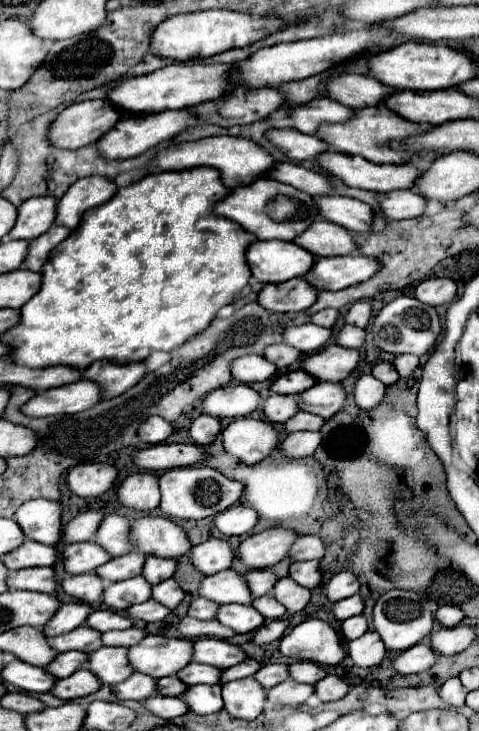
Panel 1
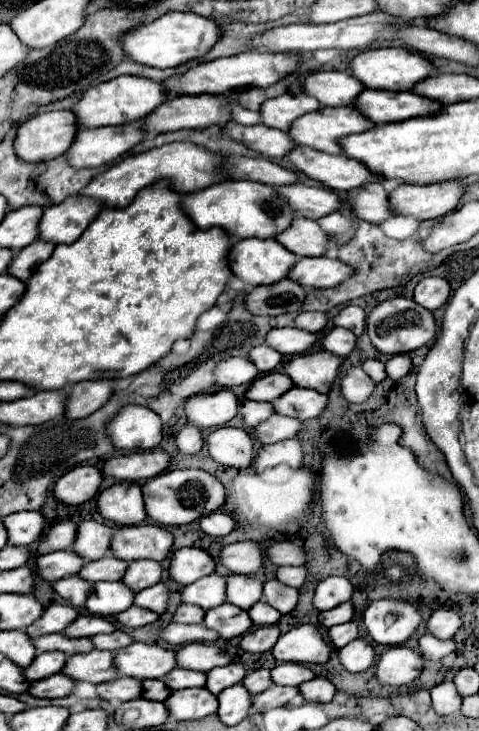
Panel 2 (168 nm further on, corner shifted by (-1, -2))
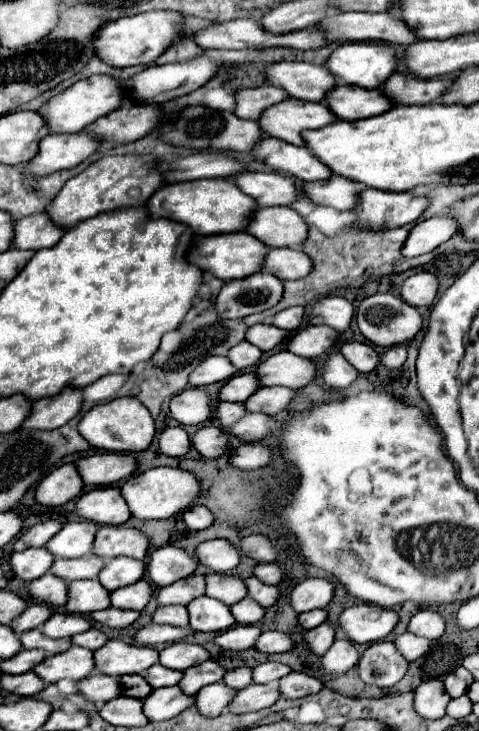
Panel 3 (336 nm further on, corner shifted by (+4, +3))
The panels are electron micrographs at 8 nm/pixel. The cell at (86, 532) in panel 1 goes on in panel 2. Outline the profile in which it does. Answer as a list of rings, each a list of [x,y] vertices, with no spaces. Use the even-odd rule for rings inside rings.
[[[63,521],[51,527],[51,531],[39,541],[37,553],[51,553],[59,549],[69,549],[75,541],[77,535],[77,525],[73,521]]]

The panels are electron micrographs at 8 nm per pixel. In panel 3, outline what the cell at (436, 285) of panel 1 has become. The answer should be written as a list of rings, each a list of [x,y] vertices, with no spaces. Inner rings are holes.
[[[418,272],[402,284],[402,298],[410,306],[430,306],[438,292],[438,278],[432,272]]]

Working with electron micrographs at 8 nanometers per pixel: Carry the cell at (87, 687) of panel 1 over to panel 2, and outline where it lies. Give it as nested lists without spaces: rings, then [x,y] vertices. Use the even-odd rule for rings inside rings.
[[[55,673],[53,677],[45,677],[41,681],[35,681],[29,685],[29,695],[33,697],[47,697],[47,699],[55,699],[55,697],[65,697],[69,695],[73,689],[73,679],[65,677],[63,673]]]

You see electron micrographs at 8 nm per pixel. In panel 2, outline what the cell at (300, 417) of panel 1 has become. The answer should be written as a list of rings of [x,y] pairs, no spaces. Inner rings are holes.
[[[275,413],[267,421],[257,425],[253,433],[263,445],[269,445],[269,443],[279,443],[279,441],[295,437],[299,429],[301,429],[301,421],[291,419],[291,417],[281,417]]]

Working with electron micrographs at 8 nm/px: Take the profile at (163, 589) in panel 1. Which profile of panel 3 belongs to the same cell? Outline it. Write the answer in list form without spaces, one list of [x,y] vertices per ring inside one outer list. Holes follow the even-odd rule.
[[[138,580],[136,584],[118,588],[112,592],[112,606],[124,610],[144,610],[150,602],[152,588],[146,580]]]

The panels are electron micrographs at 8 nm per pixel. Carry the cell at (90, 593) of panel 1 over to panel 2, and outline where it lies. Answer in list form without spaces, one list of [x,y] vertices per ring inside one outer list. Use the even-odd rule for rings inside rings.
[[[77,575],[63,577],[63,579],[55,581],[53,589],[73,607],[83,607],[85,605],[85,597],[89,595],[89,583],[85,583]]]

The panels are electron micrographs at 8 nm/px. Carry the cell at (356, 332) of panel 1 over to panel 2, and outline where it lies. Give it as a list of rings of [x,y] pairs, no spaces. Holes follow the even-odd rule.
[[[335,327],[321,339],[321,349],[327,353],[333,353],[337,357],[347,357],[355,347],[355,335],[349,333],[349,329]]]

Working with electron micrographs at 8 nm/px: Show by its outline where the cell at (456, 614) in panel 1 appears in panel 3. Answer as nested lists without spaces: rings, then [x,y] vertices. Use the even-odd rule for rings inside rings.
[[[420,610],[418,614],[412,616],[408,624],[408,630],[412,634],[418,634],[430,640],[438,640],[444,634],[444,628],[446,628],[446,622],[436,610]]]

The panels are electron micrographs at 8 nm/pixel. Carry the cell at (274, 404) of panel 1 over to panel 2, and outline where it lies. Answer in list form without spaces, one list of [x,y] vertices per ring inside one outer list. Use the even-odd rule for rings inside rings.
[[[243,401],[241,403],[241,417],[245,427],[253,429],[257,427],[261,421],[265,421],[271,415],[273,407],[271,403],[257,403],[257,401]]]

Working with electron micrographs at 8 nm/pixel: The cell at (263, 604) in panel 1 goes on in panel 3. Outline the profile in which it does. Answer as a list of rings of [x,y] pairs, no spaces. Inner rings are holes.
[[[246,596],[246,598],[240,600],[238,604],[230,606],[230,610],[232,610],[232,614],[236,616],[236,622],[238,622],[238,624],[256,624],[256,622],[260,622],[260,620],[264,618],[264,614],[266,614],[266,608],[260,606],[260,604],[256,604],[256,600],[252,600],[250,596]]]

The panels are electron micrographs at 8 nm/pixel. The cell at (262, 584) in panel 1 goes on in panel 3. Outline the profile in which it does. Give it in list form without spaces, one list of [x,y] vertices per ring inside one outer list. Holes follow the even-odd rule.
[[[208,574],[206,576],[206,596],[216,598],[224,602],[226,606],[232,606],[248,596],[248,590],[244,588],[244,580],[228,574]]]

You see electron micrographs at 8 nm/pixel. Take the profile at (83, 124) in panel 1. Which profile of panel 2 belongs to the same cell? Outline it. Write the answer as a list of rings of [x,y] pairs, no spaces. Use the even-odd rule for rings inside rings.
[[[71,111],[39,113],[19,125],[13,141],[15,155],[27,163],[55,159],[69,149],[77,131]]]

